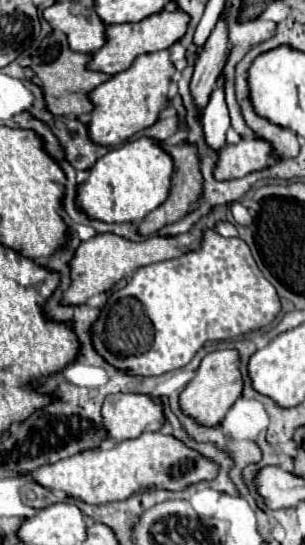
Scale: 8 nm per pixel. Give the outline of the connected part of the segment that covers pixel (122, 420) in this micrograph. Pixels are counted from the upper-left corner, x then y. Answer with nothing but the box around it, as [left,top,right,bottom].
[102,394,164,442]

